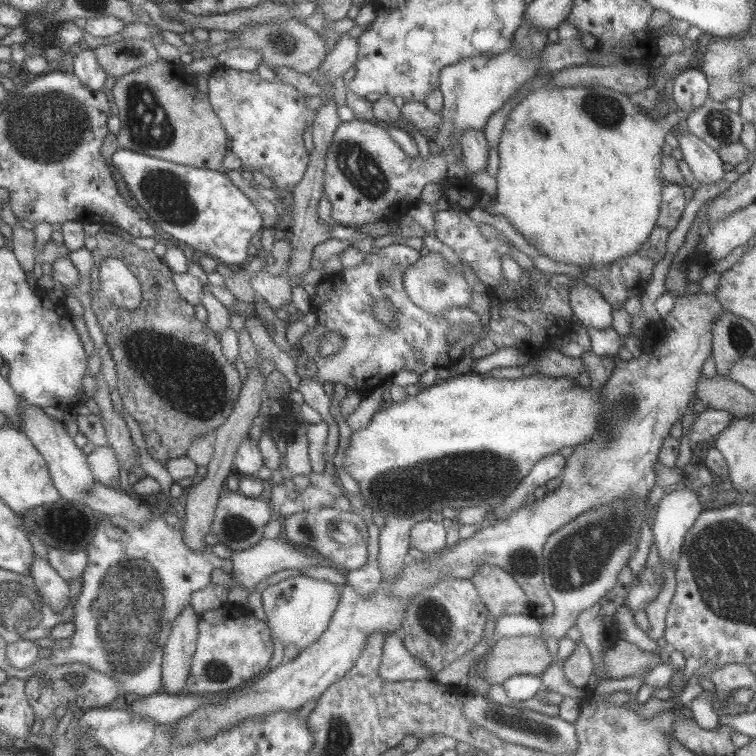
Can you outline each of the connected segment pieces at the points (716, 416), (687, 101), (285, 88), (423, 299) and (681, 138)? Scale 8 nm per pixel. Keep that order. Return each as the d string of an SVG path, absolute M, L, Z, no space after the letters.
M708 409L698 413L693 423L687 428L687 440L691 449L705 440L717 436L731 421L733 415L721 410Z
M695 66L680 71L673 79L671 96L677 108L691 112L708 98L707 77Z
M222 65L217 66L209 76L208 93L225 130L228 131L230 150L240 159L243 166L249 166L251 171L259 171L269 177L281 197L290 195L305 177L312 154L307 152L303 142L303 132L312 127L318 112L307 107L309 96L297 90L295 86L281 82L277 77L271 81L264 80L257 71L246 72Z
M422 251L418 260L403 273L403 289L413 304L434 314L449 307L467 307L471 301L469 285L438 252Z
M685 127L676 137L678 148L683 153L683 161L687 163L696 184L715 183L723 180L723 166L717 152L703 141L690 134Z

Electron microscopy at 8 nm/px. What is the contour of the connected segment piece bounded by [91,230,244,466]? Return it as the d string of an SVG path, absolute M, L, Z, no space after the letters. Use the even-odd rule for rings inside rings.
M100 230L95 237L98 240L98 247L93 250L96 268L91 274L93 307L107 335L107 346L115 362L117 388L125 409L139 423L148 454L161 465L167 466L173 459L188 456L190 446L199 437L217 432L217 429L226 423L234 412L244 387L241 374L233 361L229 361L225 355L221 337L207 328L201 320L197 320L195 305L180 294L176 280L172 278L173 271L163 259L153 250L139 248L137 244L127 242L119 234ZM105 258L121 260L139 280L143 289L142 305L139 308L129 310L117 306L101 291L99 270Z

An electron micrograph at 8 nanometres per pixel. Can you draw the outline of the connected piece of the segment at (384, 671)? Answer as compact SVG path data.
M387 633L385 636L384 657L380 667L380 678L386 682L400 682L401 680L424 679L431 674L428 667L409 655L404 644L394 634Z

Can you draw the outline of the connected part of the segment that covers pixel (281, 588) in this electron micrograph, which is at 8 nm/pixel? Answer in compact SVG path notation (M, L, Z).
M305 575L289 577L266 587L262 592L262 601L268 626L272 634L281 640L285 644L285 647L294 645L302 651L312 646L319 638L323 637L323 634L329 629L333 621L342 598L339 588L339 585L332 584L327 580L310 578Z

